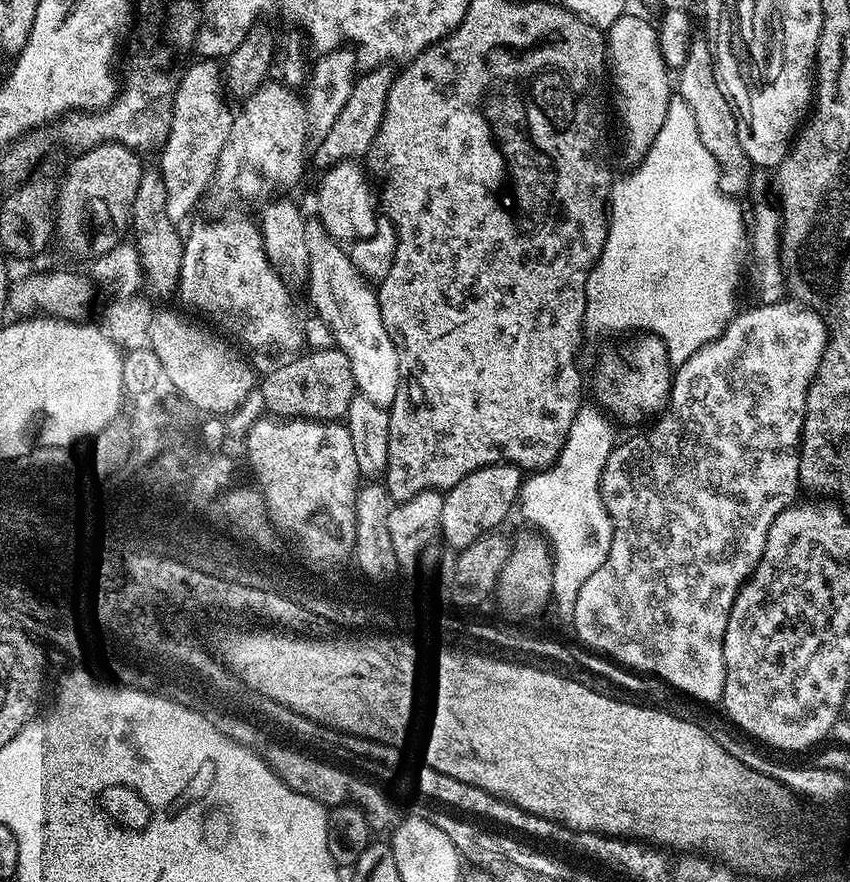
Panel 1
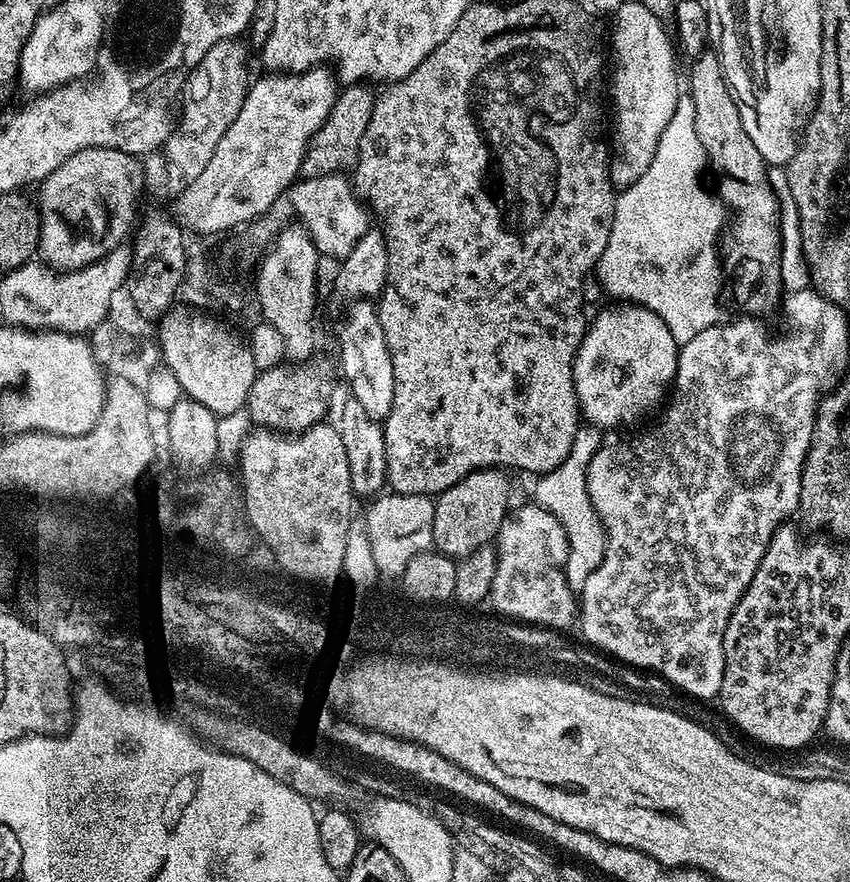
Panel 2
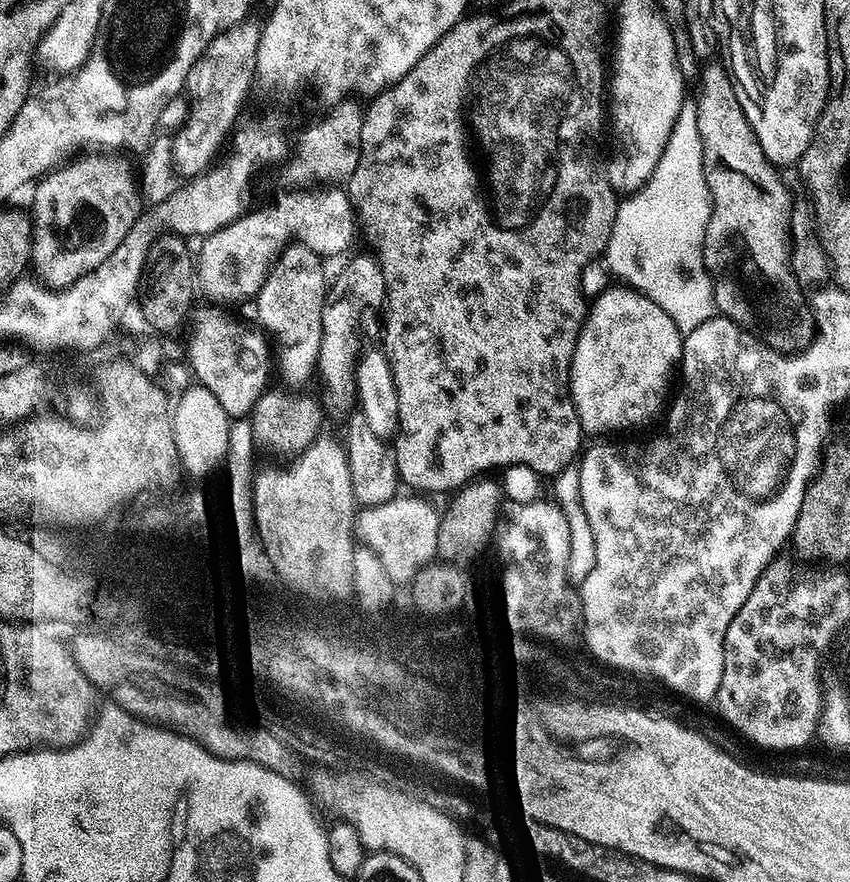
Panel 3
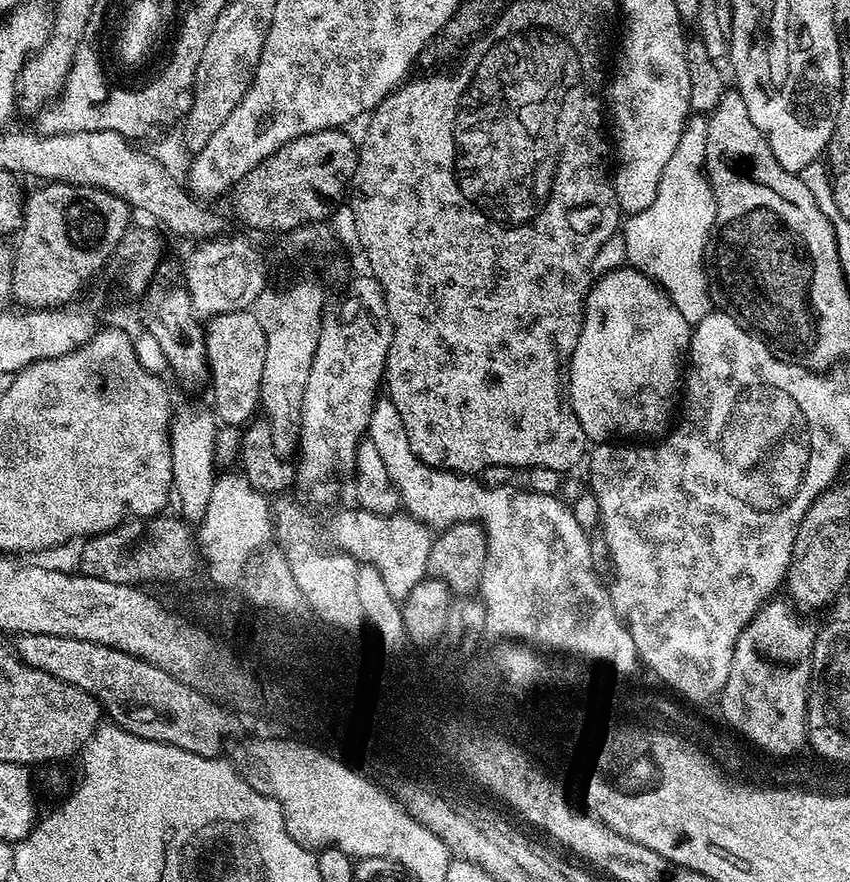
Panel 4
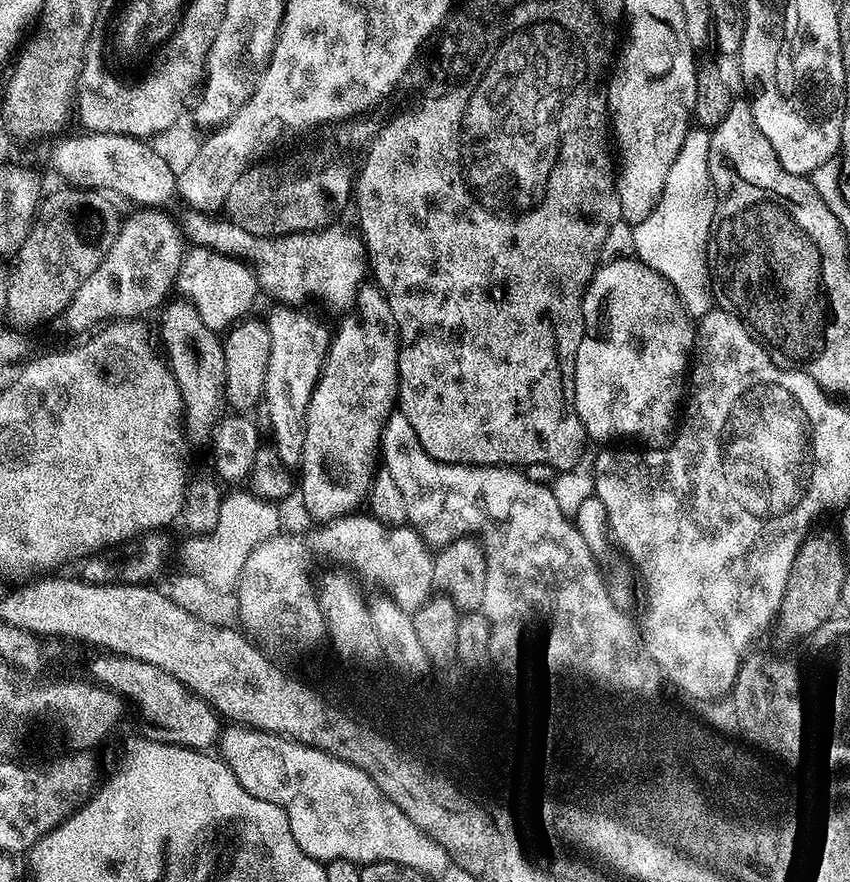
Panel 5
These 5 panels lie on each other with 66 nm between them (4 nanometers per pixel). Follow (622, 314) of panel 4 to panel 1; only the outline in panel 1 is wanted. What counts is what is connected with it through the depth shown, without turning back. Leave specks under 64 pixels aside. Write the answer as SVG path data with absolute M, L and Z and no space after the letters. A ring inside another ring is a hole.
M640 334L636 338L621 356L608 356L601 362L600 377L596 380L595 399L599 407L617 421L625 420L628 424L636 424L644 416L667 407L674 375L673 362L659 338L651 334Z

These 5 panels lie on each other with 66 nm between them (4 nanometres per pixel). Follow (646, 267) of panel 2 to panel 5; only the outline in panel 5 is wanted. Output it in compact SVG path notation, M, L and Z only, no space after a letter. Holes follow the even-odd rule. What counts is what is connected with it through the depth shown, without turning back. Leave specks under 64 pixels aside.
M699 126L693 127L682 142L682 150L678 150L678 158L674 158L674 166L670 166L670 174L666 174L666 186L662 198L658 198L658 206L654 206L646 222L631 229L635 259L672 283L693 318L704 316L714 307L712 280L708 276L708 242L716 213L716 198L712 191L709 162L710 135Z

